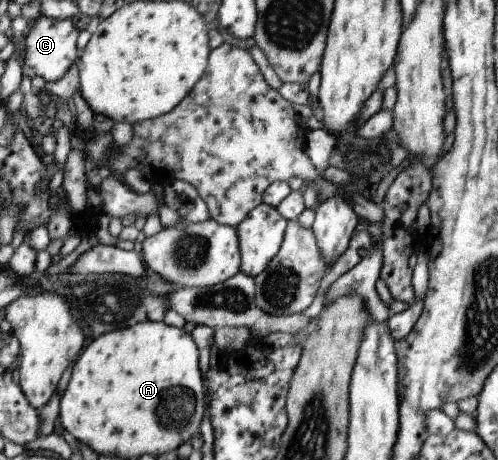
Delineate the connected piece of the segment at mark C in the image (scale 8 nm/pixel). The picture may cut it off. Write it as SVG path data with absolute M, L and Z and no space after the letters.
M38 16L29 20L24 36L24 60L22 62L22 75L32 79L40 76L45 82L59 80L74 63L77 64L76 39L79 31L72 26L70 19L52 20L46 16Z

